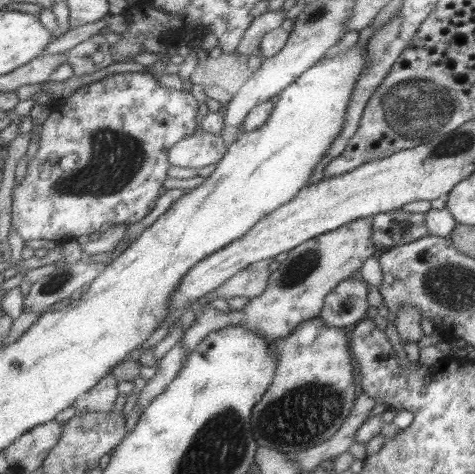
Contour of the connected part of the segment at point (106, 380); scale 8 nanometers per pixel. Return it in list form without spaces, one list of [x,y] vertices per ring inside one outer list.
[[[109,372],[102,380],[97,381],[89,392],[81,393],[81,396],[77,397],[74,406],[76,412],[110,412],[119,394],[115,388],[115,377]]]

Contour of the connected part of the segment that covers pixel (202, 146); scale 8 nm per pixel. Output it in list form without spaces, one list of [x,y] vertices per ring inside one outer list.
[[[205,131],[193,132],[173,144],[167,151],[170,166],[199,169],[203,166],[215,165],[225,154],[227,144],[219,138],[218,134]]]

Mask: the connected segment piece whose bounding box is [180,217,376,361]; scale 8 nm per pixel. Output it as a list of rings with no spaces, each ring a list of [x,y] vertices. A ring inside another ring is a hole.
[[[361,218],[347,225],[337,226],[336,230],[301,242],[288,251],[287,258],[279,263],[278,268],[269,273],[265,290],[258,297],[253,297],[241,310],[227,314],[208,306],[197,314],[195,321],[181,335],[183,361],[193,352],[193,348],[209,332],[225,325],[236,325],[257,330],[267,340],[283,338],[301,322],[316,318],[323,308],[323,300],[341,280],[350,278],[351,272],[359,269],[361,263],[373,255],[375,244],[370,240],[370,218]]]

